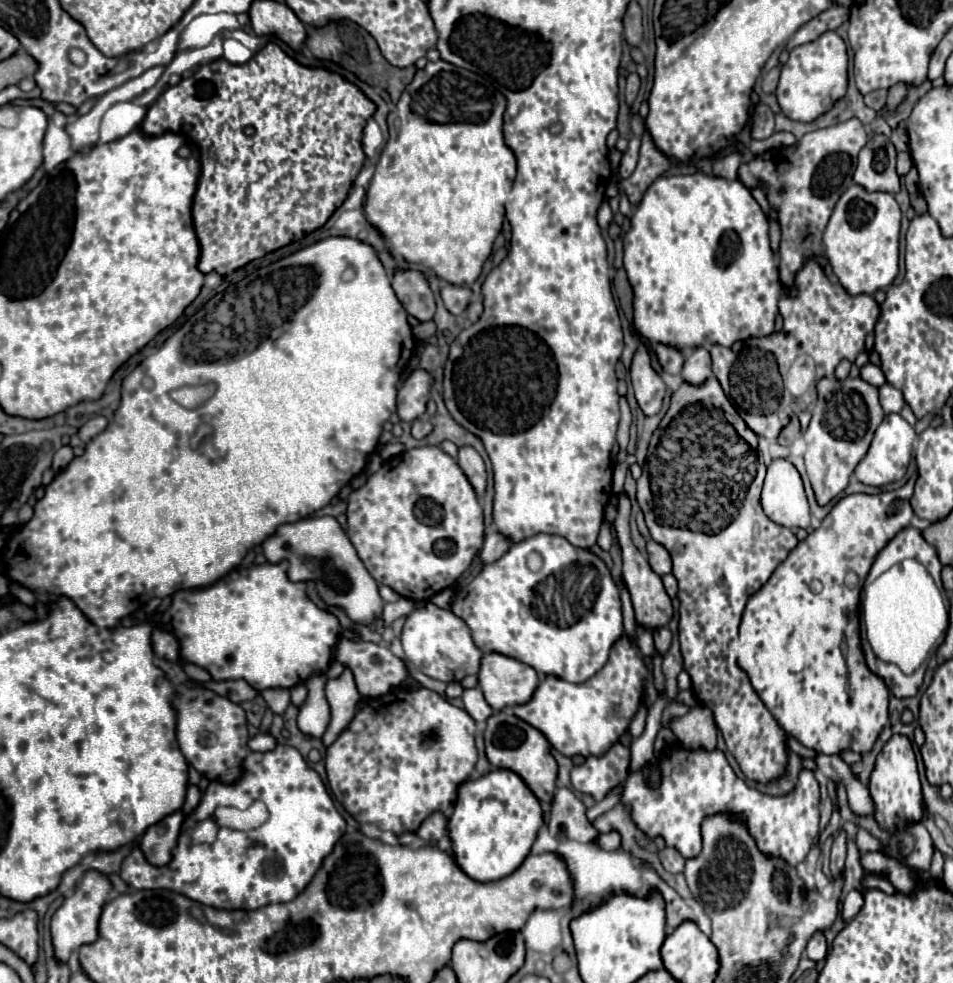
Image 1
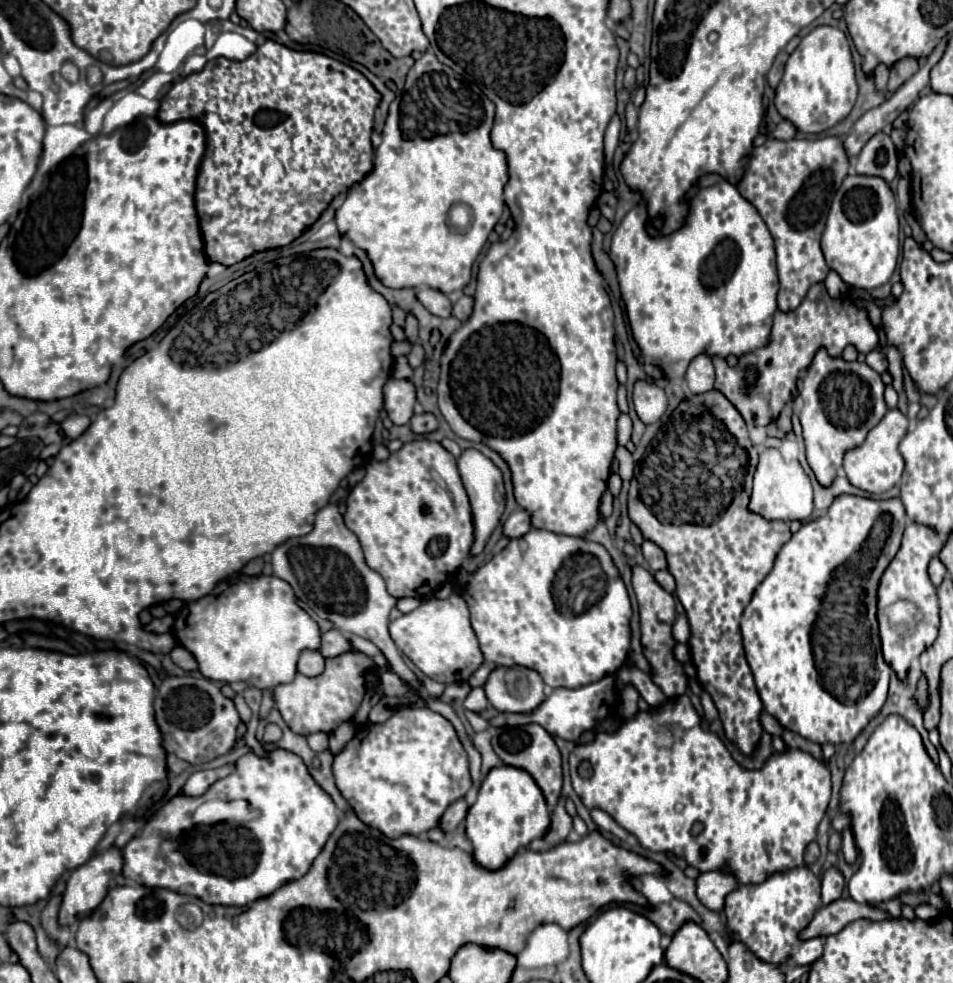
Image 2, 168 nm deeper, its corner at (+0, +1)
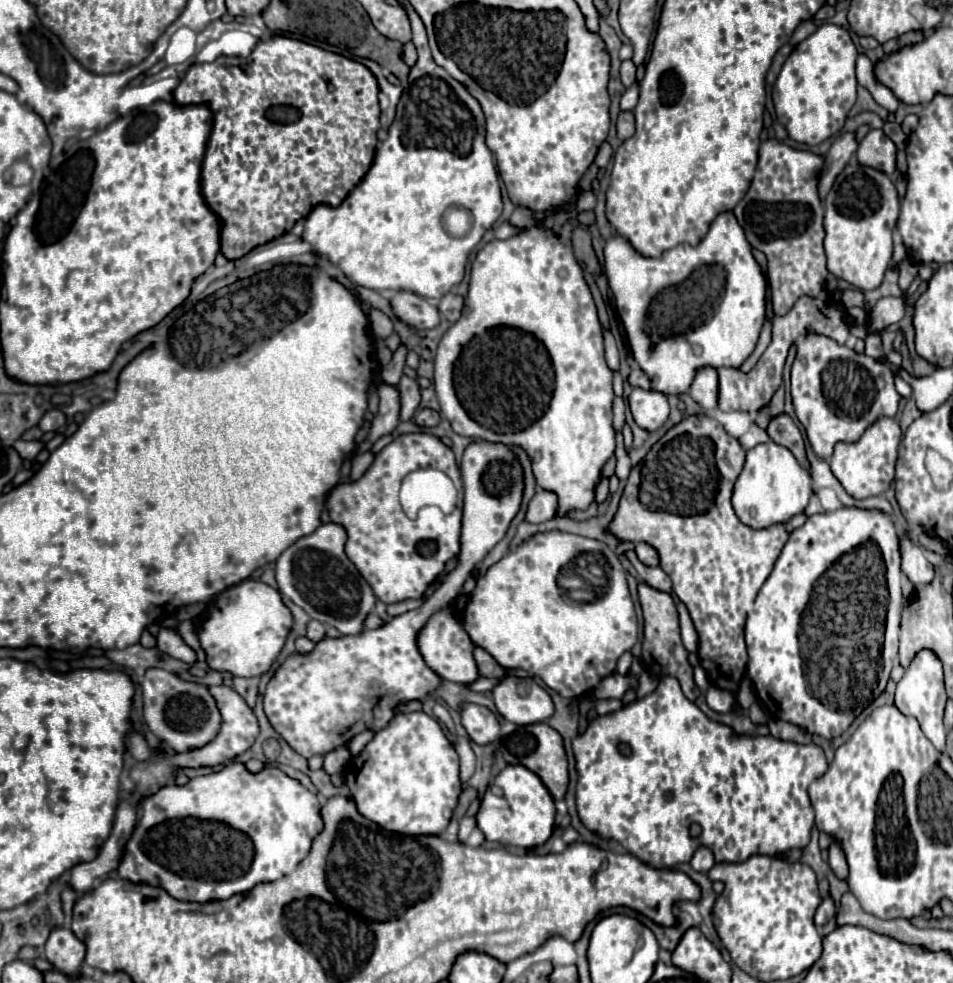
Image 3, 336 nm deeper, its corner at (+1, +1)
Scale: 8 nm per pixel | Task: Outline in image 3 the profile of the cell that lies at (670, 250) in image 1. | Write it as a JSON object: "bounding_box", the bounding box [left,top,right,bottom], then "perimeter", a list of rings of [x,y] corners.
{"bounding_box":[604,212,766,396],"perimeter":[[[722,212],[718,214],[718,218],[712,222],[706,238],[698,244],[698,246],[678,246],[676,250],[670,250],[666,254],[662,254],[660,258],[644,258],[640,256],[630,244],[626,238],[622,236],[612,236],[606,246],[604,246],[604,258],[606,258],[606,274],[608,274],[608,284],[610,284],[610,290],[614,294],[614,302],[616,302],[616,310],[618,310],[618,316],[624,324],[624,330],[626,330],[626,338],[628,338],[628,344],[630,344],[630,352],[632,352],[632,358],[638,362],[638,366],[646,372],[646,376],[650,378],[650,390],[654,392],[662,392],[664,396],[678,396],[678,394],[684,394],[690,390],[690,382],[694,380],[694,374],[706,366],[710,368],[722,368],[722,366],[730,366],[730,368],[738,368],[754,350],[756,342],[758,342],[758,336],[760,336],[760,330],[762,330],[762,324],[766,322],[766,314],[764,314],[764,294],[766,294],[766,280],[762,276],[762,270],[758,266],[758,262],[754,260],[752,252],[750,252],[750,244],[744,236],[744,230],[740,228],[740,224],[736,222],[734,214],[732,212]]]}

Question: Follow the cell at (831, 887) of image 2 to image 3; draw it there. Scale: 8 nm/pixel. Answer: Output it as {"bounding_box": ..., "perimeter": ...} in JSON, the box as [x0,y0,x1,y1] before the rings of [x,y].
{"bounding_box":[814,898,834,926],"perimeter":[[[826,898],[818,906],[816,916],[814,916],[814,922],[816,922],[816,926],[824,926],[832,916],[834,916],[834,902],[832,902],[832,898]]]}

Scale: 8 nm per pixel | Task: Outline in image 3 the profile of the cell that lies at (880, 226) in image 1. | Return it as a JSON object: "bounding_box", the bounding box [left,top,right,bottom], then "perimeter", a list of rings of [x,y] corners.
{"bounding_box":[824,160,900,290],"perimeter":[[[850,160],[834,180],[824,200],[824,250],[828,270],[860,290],[874,290],[882,284],[892,258],[892,230],[900,214],[898,192],[892,180],[870,166]]]}

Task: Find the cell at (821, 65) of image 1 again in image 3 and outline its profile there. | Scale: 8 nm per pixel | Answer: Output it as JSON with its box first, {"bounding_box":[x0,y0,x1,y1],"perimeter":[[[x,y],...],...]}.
{"bounding_box":[772,24,858,146],"perimeter":[[[822,24],[788,56],[774,82],[772,100],[778,122],[786,126],[794,142],[816,146],[842,130],[856,102],[856,56],[858,52],[848,30],[836,24]]]}

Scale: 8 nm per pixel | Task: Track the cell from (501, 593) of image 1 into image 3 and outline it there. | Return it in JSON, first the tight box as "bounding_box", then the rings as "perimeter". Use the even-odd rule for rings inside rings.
{"bounding_box":[464,530,638,698],"perimeter":[[[558,530],[534,534],[498,564],[488,568],[466,606],[464,630],[470,640],[488,650],[502,668],[526,670],[564,698],[578,698],[592,692],[602,678],[616,670],[618,658],[638,640],[634,602],[618,556],[600,540]],[[574,578],[580,578],[582,586],[574,588],[574,582],[570,582]]]}

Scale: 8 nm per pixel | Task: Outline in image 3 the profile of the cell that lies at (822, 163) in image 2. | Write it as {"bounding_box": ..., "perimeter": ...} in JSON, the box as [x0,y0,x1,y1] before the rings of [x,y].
{"bounding_box":[732,140,828,316],"perimeter":[[[766,140],[760,146],[752,186],[732,210],[750,246],[764,252],[768,258],[768,278],[776,316],[786,316],[800,296],[818,296],[826,288],[828,270],[822,248],[824,210],[818,200],[822,164],[824,158],[808,150],[794,150],[778,140]]]}

